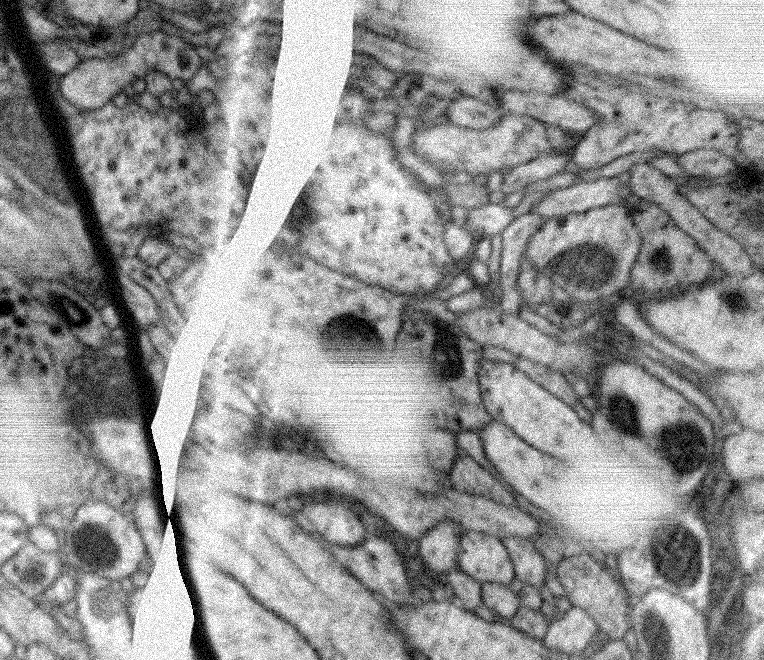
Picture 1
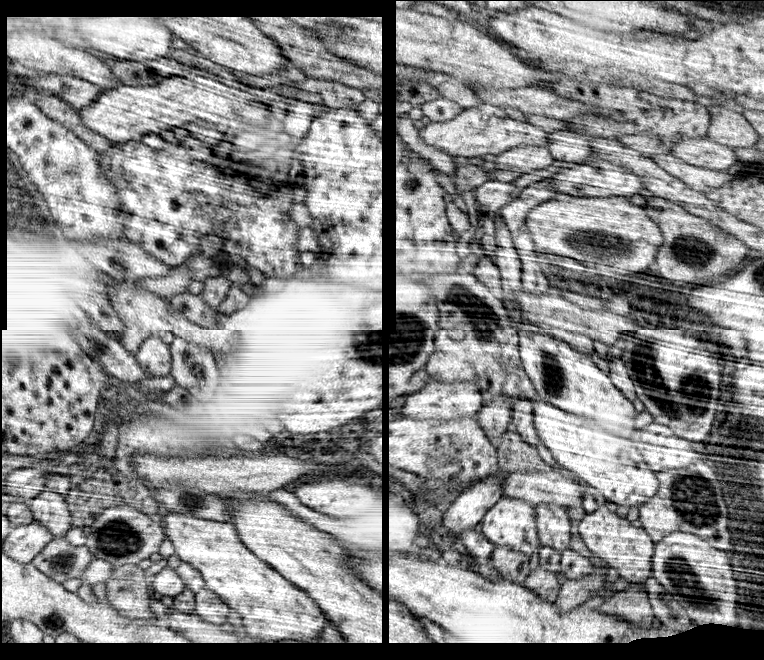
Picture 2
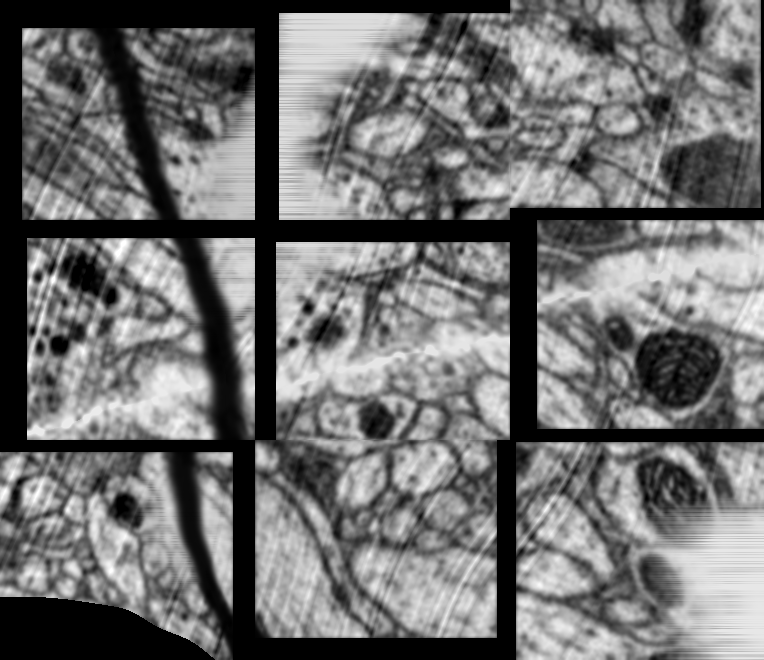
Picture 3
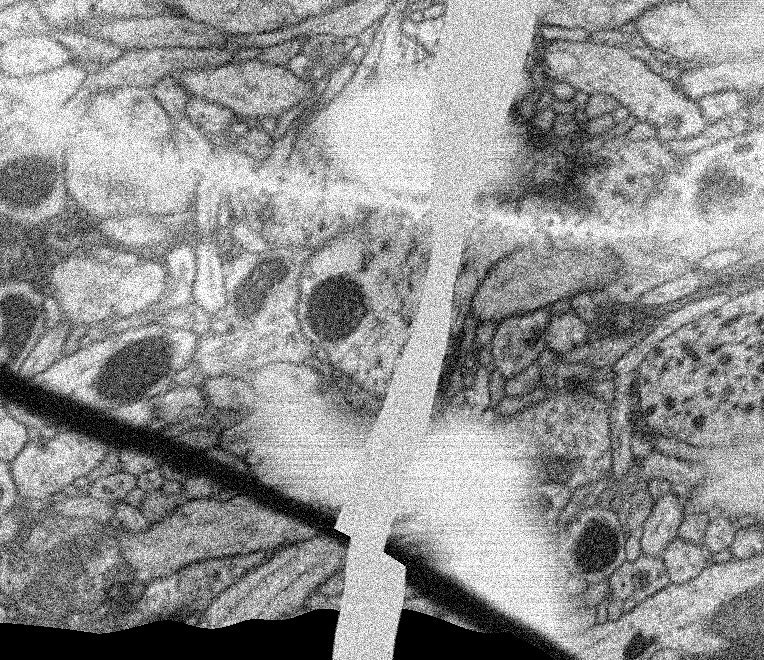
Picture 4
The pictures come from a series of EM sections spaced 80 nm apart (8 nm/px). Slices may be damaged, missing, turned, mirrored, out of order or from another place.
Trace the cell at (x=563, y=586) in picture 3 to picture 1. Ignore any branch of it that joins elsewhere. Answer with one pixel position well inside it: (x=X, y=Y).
(x=573, y=632)

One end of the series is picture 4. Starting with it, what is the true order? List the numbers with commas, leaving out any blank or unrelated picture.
4, 2, 1, 3

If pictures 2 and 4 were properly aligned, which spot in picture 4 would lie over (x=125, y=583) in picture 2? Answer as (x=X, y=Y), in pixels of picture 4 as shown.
(x=581, y=607)

